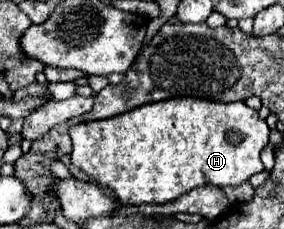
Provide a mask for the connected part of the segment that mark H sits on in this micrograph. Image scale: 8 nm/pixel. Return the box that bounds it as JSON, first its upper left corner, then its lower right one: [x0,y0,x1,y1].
[70,99,268,205]

